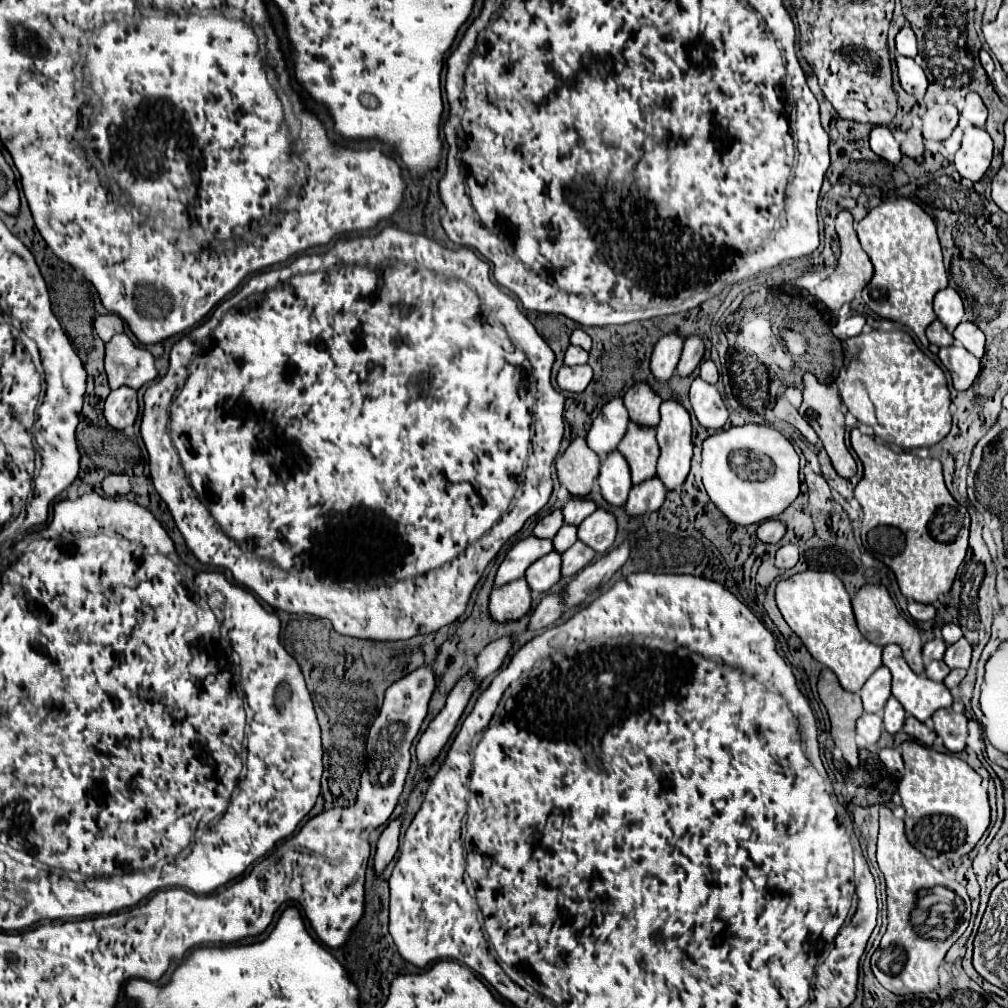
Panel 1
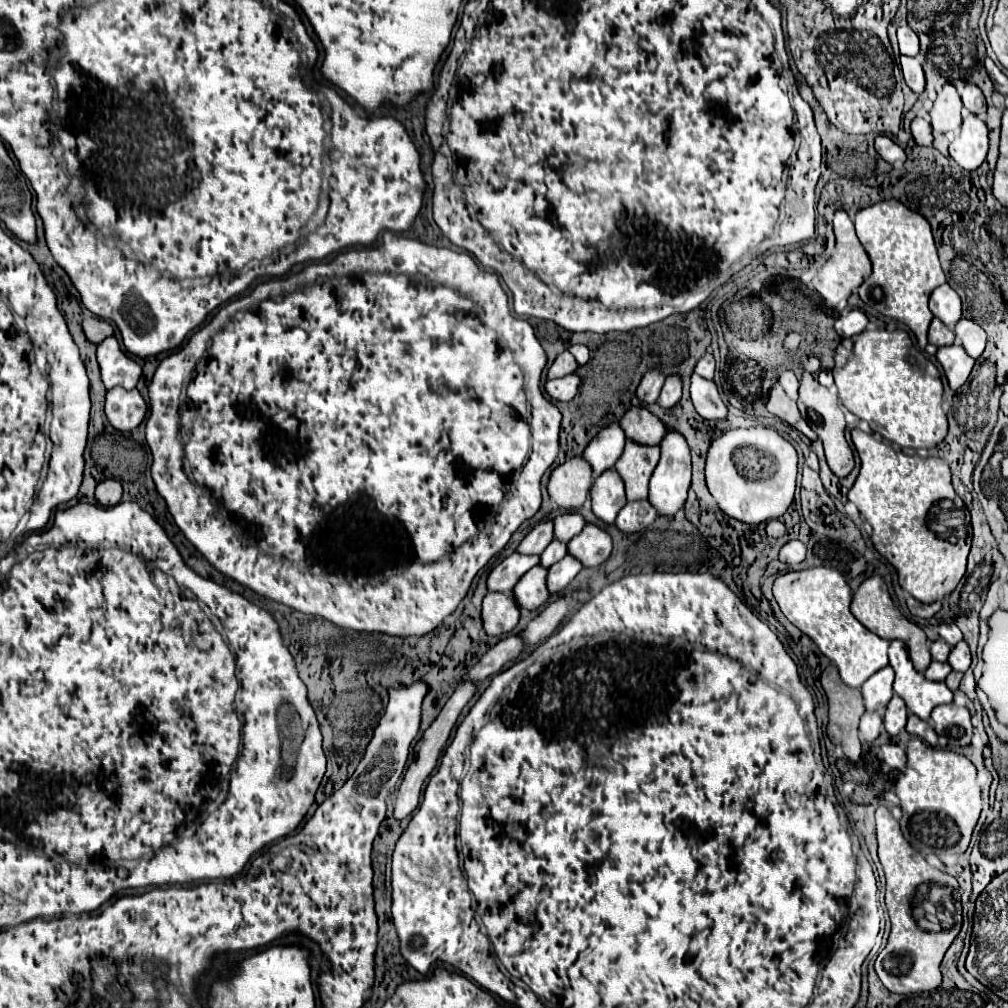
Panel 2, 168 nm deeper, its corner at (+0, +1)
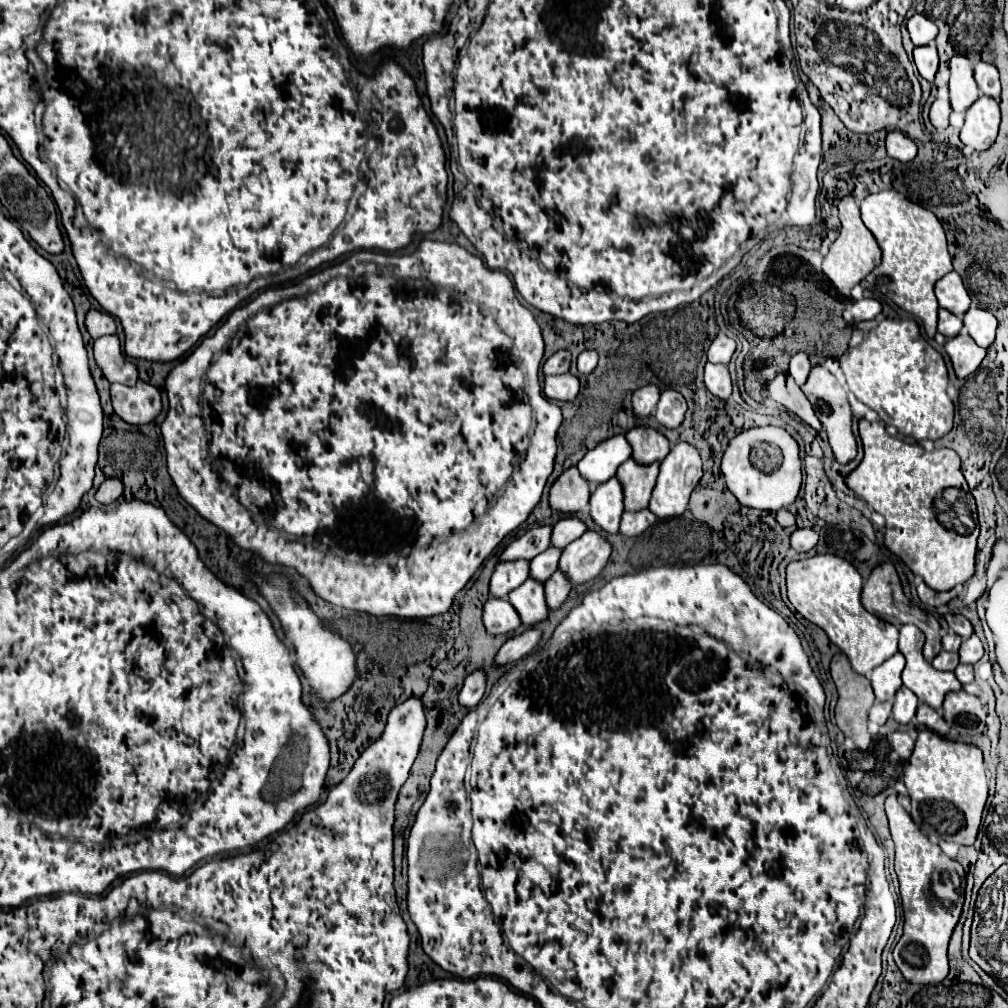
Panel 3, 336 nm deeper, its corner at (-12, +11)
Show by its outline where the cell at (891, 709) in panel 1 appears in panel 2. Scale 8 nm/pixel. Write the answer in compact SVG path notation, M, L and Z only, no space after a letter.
M892 696L892 700L888 702L886 714L884 714L884 726L886 732L890 736L896 736L904 726L906 726L906 718L908 718L908 708L904 704L904 700L900 700L900 696Z

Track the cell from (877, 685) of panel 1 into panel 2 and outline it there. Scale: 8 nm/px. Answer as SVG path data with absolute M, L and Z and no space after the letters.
M886 666L882 670L878 670L876 674L872 674L864 684L862 684L862 696L864 696L864 704L866 710L884 714L886 704L892 698L892 682L894 682L894 674L892 674L892 666Z

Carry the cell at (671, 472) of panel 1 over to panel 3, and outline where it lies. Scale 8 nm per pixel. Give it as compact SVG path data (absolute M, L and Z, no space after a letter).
M680 442L674 444L670 448L670 454L662 460L660 464L660 474L658 474L658 482L656 488L652 492L652 500L648 504L648 508L658 516L658 518L670 518L670 516L678 516L688 508L688 500L692 490L698 486L698 482L702 480L702 458L700 452L696 450L696 446L688 444L688 442Z

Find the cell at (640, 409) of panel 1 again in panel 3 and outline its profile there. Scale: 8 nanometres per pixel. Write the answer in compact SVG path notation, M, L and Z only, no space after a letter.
M636 426L626 434L628 442L632 444L632 458L638 460L640 464L652 464L656 460L664 460L666 454L670 452L670 442L668 438L646 426Z

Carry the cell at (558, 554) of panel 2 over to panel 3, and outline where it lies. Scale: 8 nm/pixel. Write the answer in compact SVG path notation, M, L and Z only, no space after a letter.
M548 548L544 554L536 556L530 564L530 576L540 580L540 582L546 582L552 572L558 568L558 562L560 562L560 556L562 556L562 550L560 548Z

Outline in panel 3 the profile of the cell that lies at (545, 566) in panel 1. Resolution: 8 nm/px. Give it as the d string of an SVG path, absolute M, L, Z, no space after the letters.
M528 578L520 588L508 594L512 606L518 610L522 624L532 626L548 616L548 604L544 604L544 584Z

